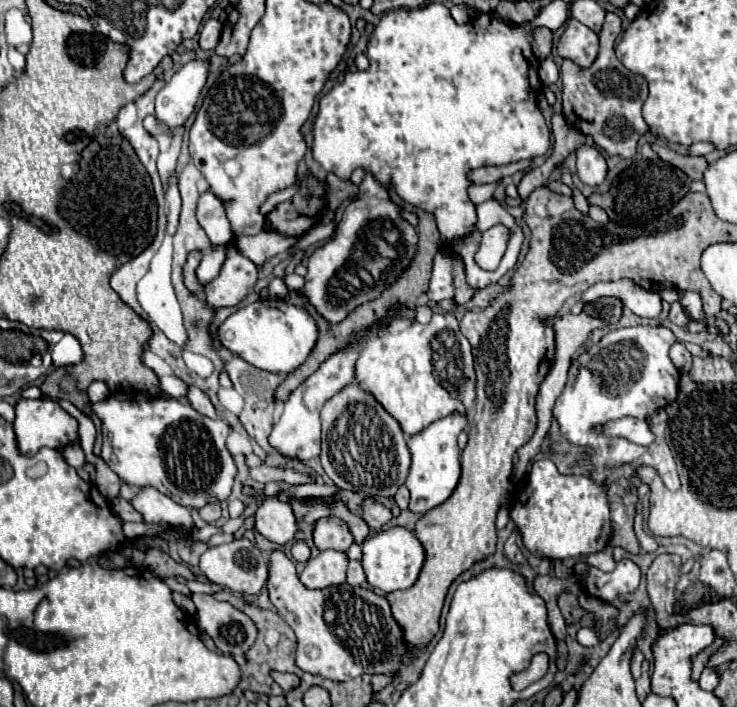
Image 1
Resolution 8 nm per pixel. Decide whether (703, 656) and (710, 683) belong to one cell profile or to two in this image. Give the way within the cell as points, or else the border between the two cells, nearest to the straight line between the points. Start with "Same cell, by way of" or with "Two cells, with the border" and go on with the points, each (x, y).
Two cells, with the border (698, 682), (698, 679), (700, 678), (702, 671), (706, 668)

